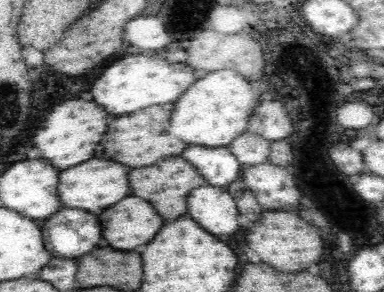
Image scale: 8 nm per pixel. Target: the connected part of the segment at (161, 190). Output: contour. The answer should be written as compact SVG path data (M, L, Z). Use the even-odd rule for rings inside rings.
M170 156L168 159L158 161L152 167L142 167L142 169L132 169L130 171L130 187L132 195L138 195L154 205L154 209L164 217L164 219L176 219L182 217L188 211L188 193L200 185L206 185L206 180L196 167L186 162L182 156Z

